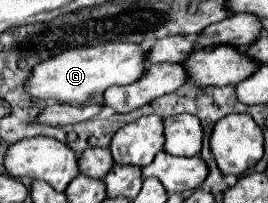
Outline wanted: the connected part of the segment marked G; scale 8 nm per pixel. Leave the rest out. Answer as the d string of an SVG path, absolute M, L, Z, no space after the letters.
M107 42L93 48L71 48L41 64L37 64L27 80L27 90L35 98L59 100L63 104L87 104L91 98L103 94L109 86L137 82L147 70L147 48L141 44Z

